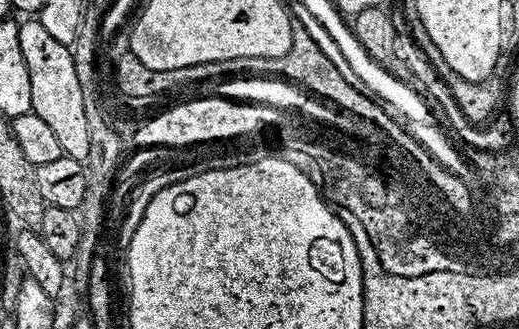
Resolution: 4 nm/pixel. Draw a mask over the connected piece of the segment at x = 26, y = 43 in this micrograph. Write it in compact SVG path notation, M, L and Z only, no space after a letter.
M40 19L22 20L17 30L23 63L27 63L27 75L31 75L31 112L39 115L39 119L51 127L55 139L59 139L59 147L64 156L88 162L93 144L83 107L83 87L79 83L79 75L75 75L72 48L53 38Z

